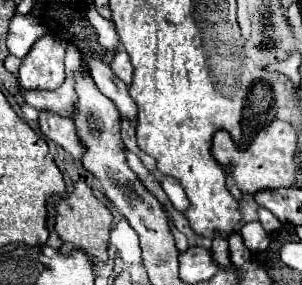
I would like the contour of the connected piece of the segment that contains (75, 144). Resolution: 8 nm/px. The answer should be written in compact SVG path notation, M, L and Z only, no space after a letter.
M40 110L38 126L46 138L54 140L58 146L62 146L66 152L70 152L76 160L82 158L84 146L80 144L78 136L76 136L76 128L74 128L72 120L62 120L62 116L54 116L54 112Z

